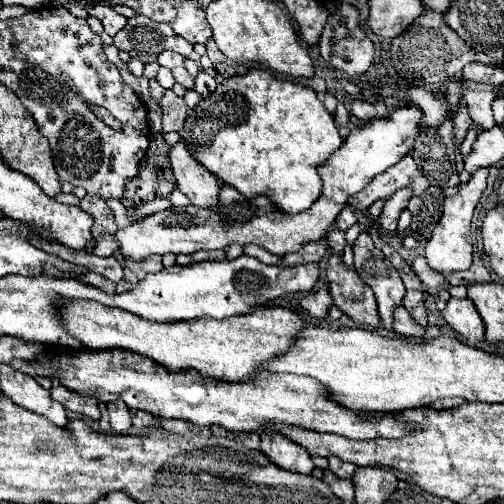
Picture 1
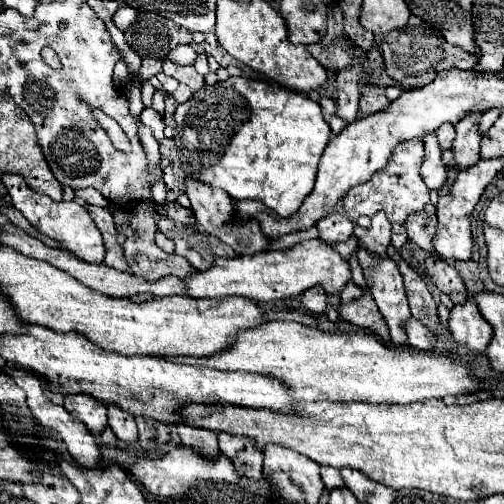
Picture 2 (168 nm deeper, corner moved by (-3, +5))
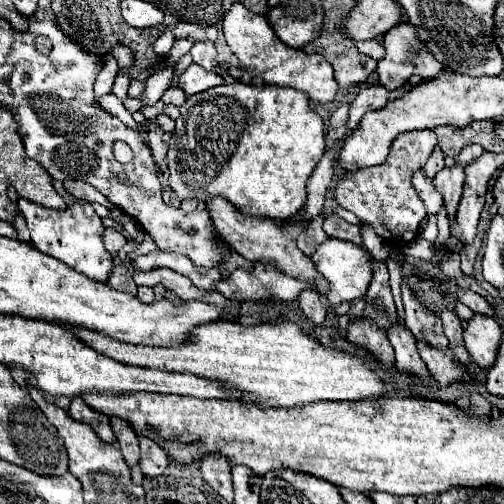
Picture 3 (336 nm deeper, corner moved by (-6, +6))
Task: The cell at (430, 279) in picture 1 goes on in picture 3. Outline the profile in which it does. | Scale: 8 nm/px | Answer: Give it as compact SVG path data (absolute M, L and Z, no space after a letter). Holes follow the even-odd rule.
M458 288L458 292L456 292L456 296L458 296L458 300L460 302L464 302L472 312L476 312L476 314L488 314L488 316L492 316L492 306L488 304L488 300L484 298L484 296L480 296L480 294L476 294L476 292L472 292L472 290L464 290L464 288Z

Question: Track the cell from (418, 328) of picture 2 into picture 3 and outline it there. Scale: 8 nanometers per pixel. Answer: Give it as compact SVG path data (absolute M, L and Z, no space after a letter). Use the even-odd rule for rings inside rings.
M422 340L422 342L418 342L418 352L420 352L422 360L426 362L428 370L432 372L432 376L438 380L440 386L446 386L446 384L456 382L456 380L466 380L466 376L462 374L462 370L458 370L454 366L452 358L448 358L444 350L430 348L430 344L426 344Z

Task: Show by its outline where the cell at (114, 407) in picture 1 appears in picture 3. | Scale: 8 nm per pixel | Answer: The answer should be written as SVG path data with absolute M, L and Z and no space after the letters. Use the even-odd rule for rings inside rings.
M112 418L112 430L116 434L116 442L118 448L124 456L124 460L128 462L128 466L134 466L140 458L140 448L138 448L138 436L134 432L134 428L130 428L130 424L126 424L124 420Z

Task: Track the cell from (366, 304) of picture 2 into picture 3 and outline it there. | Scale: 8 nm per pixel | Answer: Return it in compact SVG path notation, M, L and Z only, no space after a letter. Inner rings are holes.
M366 318L352 320L348 324L346 338L350 342L370 350L386 366L390 366L394 362L394 350L392 350L392 344L388 342L388 336L386 336L384 328L378 328L378 324L374 324L372 320L366 320Z

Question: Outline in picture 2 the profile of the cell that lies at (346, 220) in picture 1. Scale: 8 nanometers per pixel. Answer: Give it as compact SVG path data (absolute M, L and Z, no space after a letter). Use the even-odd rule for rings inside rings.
M331 213L331 215L323 217L323 219L319 219L317 227L319 227L319 237L325 243L347 241L351 237L351 233L353 233L353 223L343 213Z

